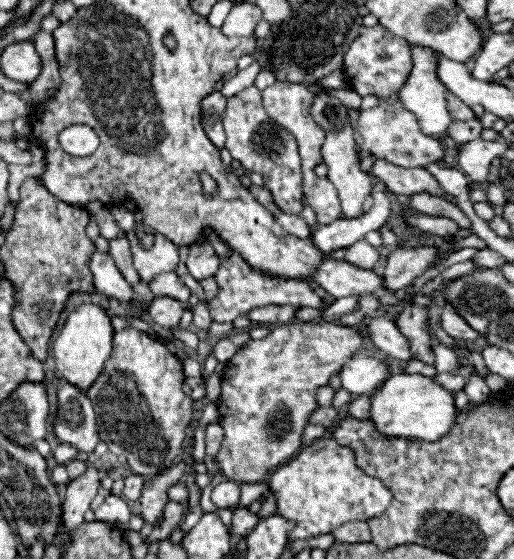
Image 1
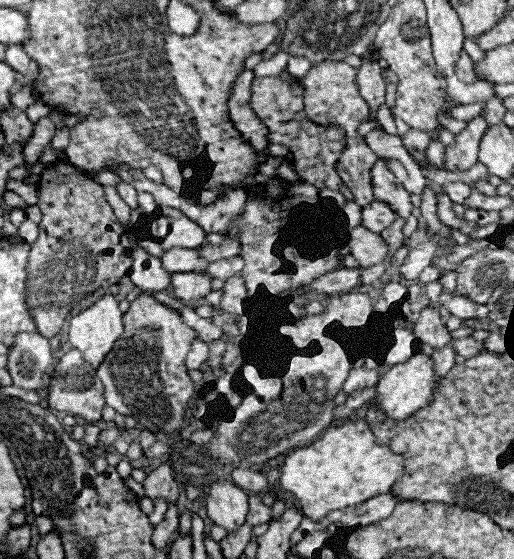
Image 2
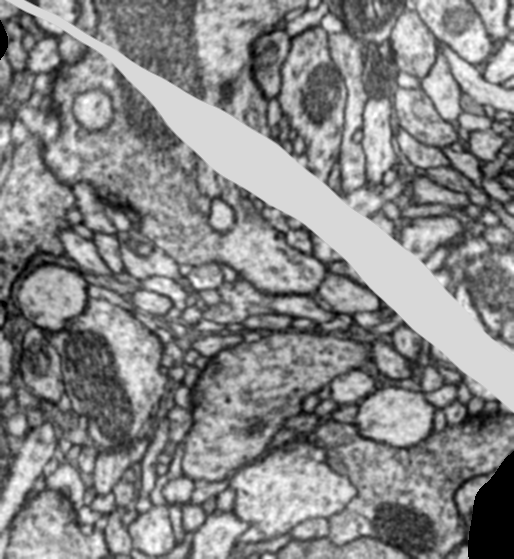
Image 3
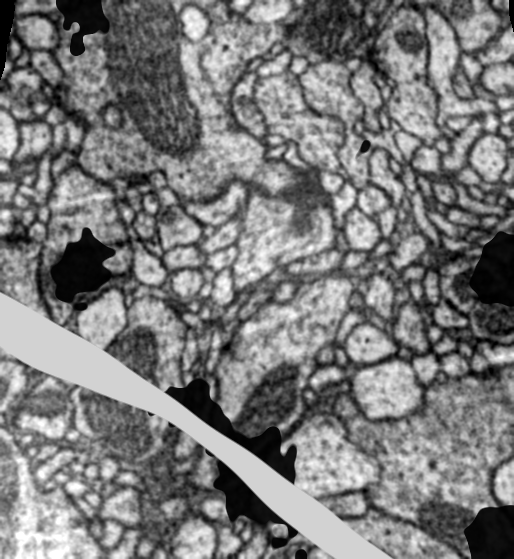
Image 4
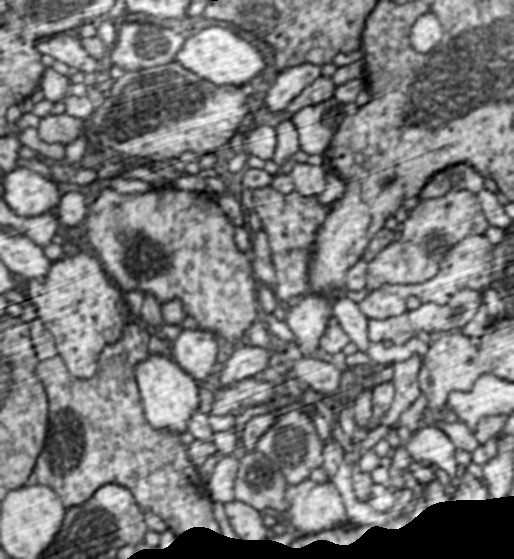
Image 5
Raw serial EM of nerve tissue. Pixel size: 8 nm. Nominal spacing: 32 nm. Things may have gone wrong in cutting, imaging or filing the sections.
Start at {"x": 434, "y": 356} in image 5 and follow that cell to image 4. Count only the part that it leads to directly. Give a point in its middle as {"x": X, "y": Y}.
{"x": 401, "y": 53}

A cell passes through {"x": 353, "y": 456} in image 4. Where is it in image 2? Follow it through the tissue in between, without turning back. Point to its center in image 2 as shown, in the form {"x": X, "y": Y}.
{"x": 340, "y": 470}

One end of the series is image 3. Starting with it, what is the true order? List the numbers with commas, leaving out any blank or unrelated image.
3, 1, 5, 4, 2

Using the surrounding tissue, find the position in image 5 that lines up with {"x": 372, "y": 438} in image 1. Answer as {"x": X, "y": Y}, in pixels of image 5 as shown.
{"x": 133, "y": 362}

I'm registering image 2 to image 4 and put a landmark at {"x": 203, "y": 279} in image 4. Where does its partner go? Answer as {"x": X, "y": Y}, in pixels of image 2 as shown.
{"x": 210, "y": 284}

